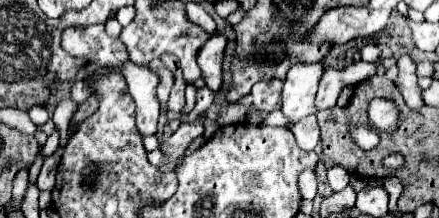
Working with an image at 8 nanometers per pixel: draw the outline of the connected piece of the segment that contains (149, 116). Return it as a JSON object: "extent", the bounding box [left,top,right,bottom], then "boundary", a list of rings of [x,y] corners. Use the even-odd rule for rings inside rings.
{"extent":[122,62,160,136],"boundary":[[[126,62],[126,66],[122,66],[122,74],[126,74],[128,90],[136,102],[136,126],[140,134],[154,136],[160,116],[158,98],[154,94],[158,76],[150,72],[148,66],[136,66],[132,62]]]}

